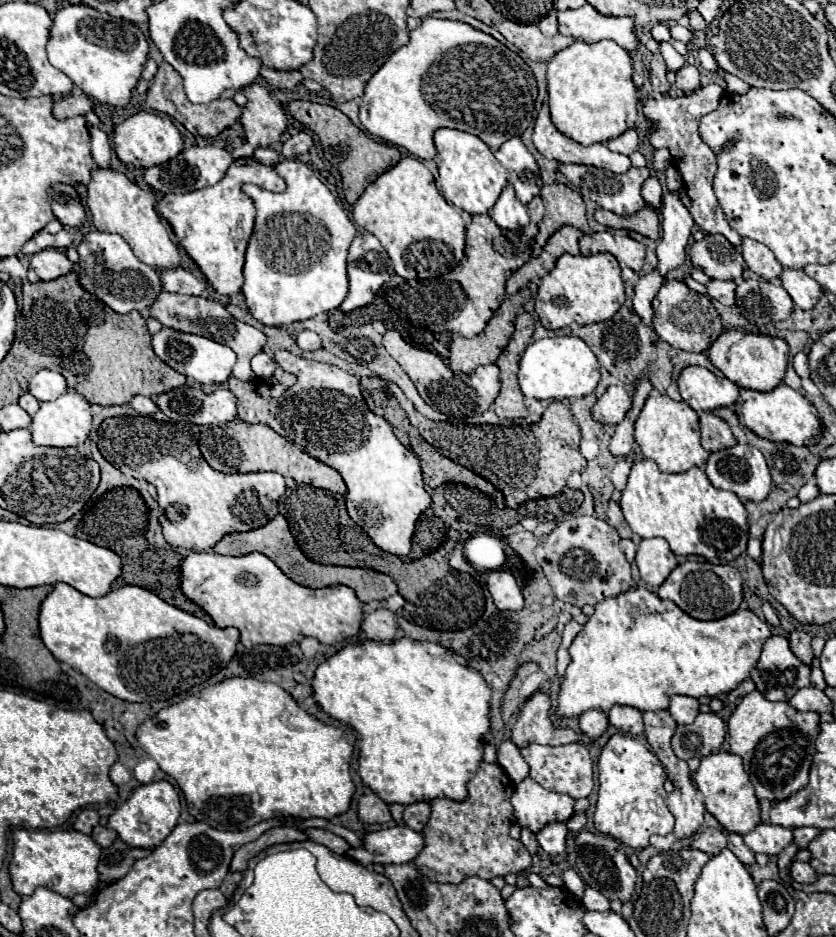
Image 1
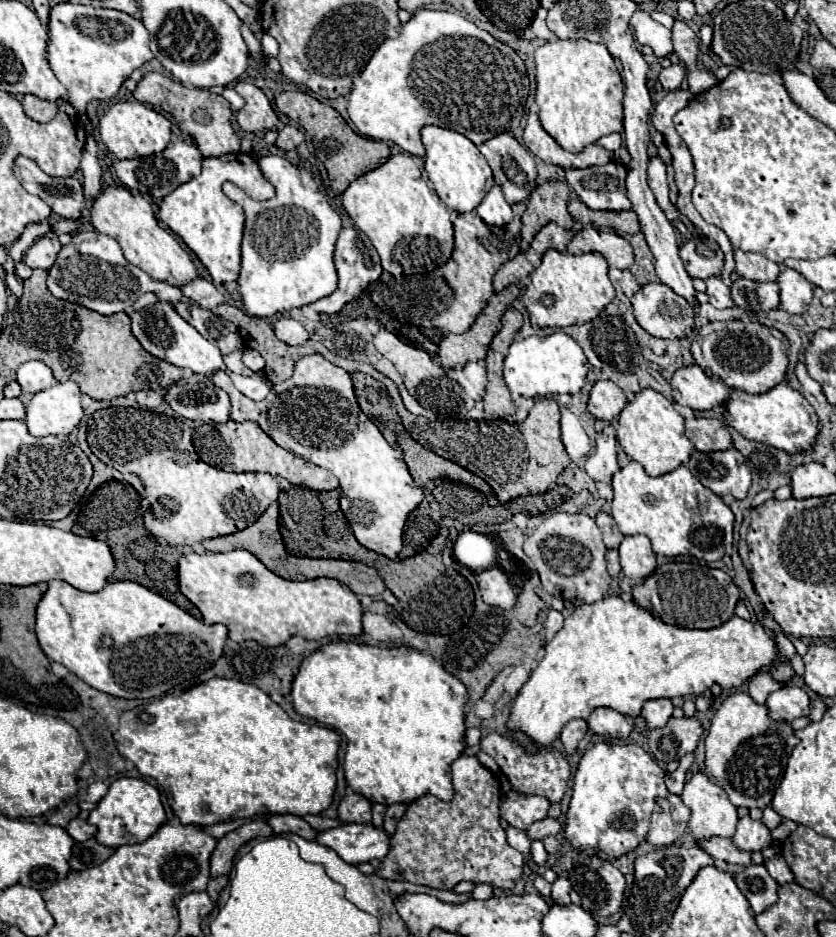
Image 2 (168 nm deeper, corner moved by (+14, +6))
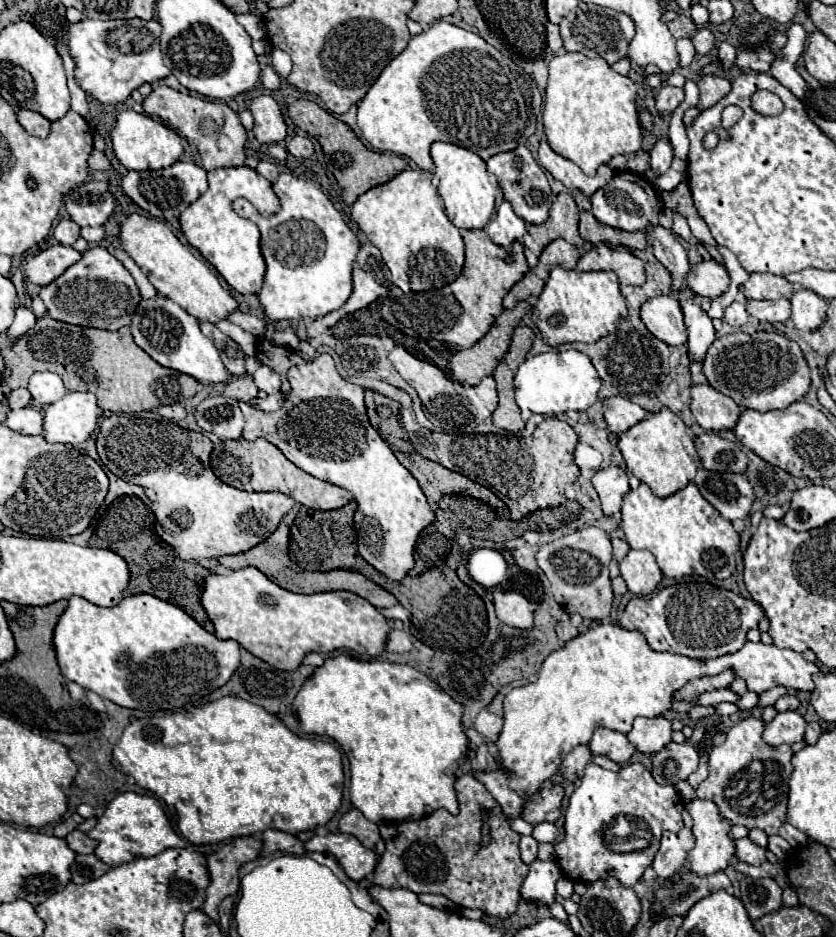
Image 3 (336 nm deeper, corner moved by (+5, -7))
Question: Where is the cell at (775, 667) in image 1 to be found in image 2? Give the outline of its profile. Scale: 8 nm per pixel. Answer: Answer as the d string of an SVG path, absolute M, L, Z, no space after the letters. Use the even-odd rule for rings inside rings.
M758 672L750 682L748 682L748 688L750 688L750 696L754 702L758 704L764 704L768 694L774 692L774 690L780 690L782 684L778 684L768 672Z

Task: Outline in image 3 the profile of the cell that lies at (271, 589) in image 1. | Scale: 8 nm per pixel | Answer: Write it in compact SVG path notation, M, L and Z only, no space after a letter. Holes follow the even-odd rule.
M243 567L229 575L205 577L201 605L215 625L217 639L233 639L255 657L279 671L293 671L311 651L331 653L351 649L359 655L383 653L389 625L377 607L349 591L299 595L281 589L255 567Z

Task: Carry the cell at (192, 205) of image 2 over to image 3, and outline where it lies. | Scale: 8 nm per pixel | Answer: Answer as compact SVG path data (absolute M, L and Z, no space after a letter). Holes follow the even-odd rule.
M223 167L209 171L209 189L191 203L179 217L181 231L219 273L239 293L259 293L265 275L265 263L259 251L259 229L253 221L239 217L231 203L237 197L247 197L253 207L263 215L275 215L281 207L279 197L273 193L271 183L251 167Z

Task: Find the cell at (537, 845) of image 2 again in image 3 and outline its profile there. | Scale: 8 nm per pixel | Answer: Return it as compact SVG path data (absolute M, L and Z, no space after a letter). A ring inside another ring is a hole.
M555 859L551 861L533 861L529 865L529 875L523 881L521 897L551 905L555 901L555 881L561 877L561 867Z

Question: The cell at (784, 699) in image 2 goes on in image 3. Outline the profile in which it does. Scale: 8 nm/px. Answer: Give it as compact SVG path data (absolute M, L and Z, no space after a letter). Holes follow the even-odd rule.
M781 711L777 717L765 725L763 741L769 745L781 745L781 743L797 743L805 737L807 721L797 711Z

